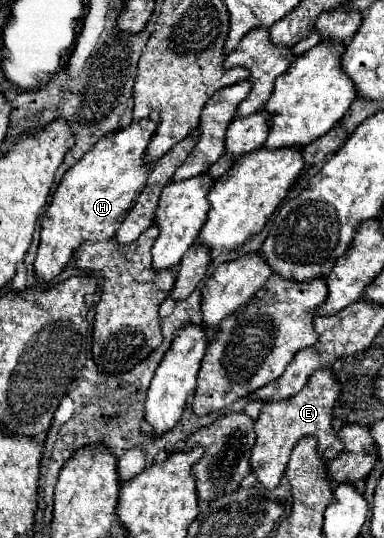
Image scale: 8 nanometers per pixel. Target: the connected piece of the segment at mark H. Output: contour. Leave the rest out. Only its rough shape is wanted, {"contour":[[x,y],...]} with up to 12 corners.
{"contour":[[158,110],[102,136],[64,174],[34,270],[58,276],[108,240],[146,186]]}

